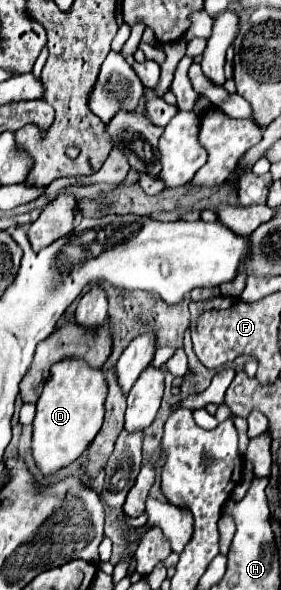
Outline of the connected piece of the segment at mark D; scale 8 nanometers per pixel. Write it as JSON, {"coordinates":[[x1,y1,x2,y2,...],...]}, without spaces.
{"coordinates":[[64,359,52,365,50,377,36,403,36,417,32,423,32,457,42,475,54,475,62,467,74,463,92,443,102,427,106,393,108,383,104,373,88,367,82,359]]}

